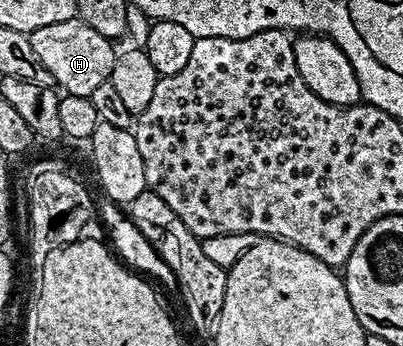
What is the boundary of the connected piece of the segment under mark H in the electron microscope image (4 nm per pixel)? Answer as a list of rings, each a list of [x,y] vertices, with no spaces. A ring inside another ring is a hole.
[[[80,18],[67,22],[55,22],[55,26],[43,26],[28,33],[29,41],[39,62],[51,70],[54,85],[70,96],[87,96],[107,83],[119,52],[114,41],[108,40],[99,30],[91,30]]]

